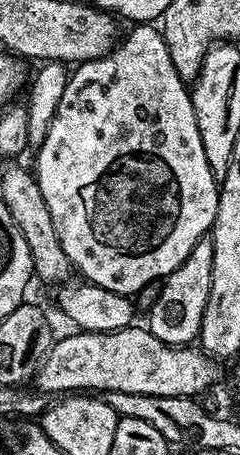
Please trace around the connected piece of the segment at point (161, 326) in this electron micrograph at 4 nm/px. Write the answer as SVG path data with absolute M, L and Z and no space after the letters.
M209 237L198 241L177 270L163 279L163 287L157 303L147 314L147 328L157 339L170 345L188 346L199 335L201 319L208 303L212 287L213 245Z

